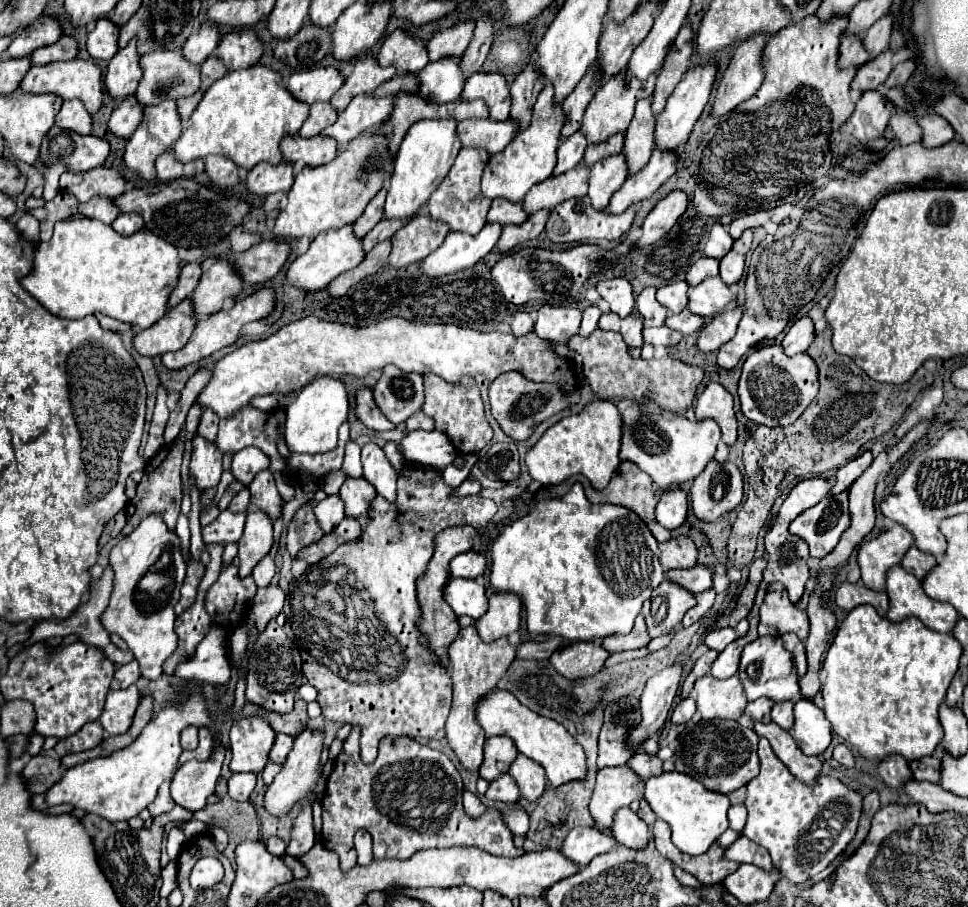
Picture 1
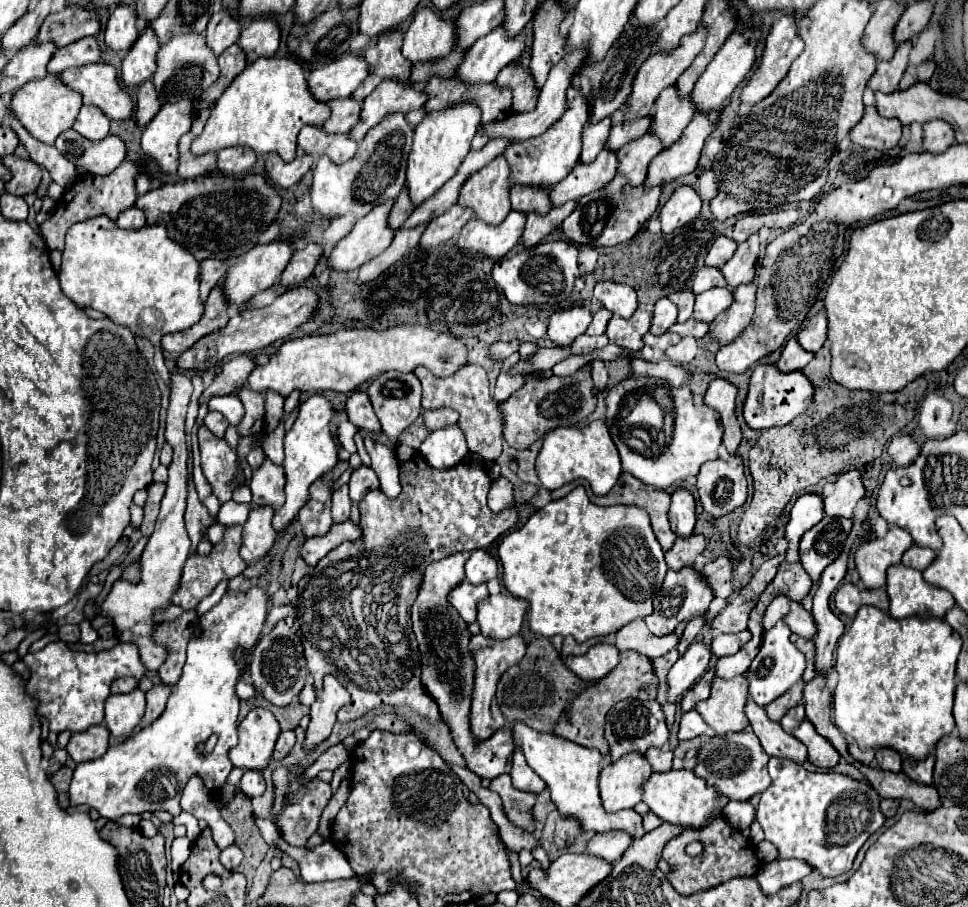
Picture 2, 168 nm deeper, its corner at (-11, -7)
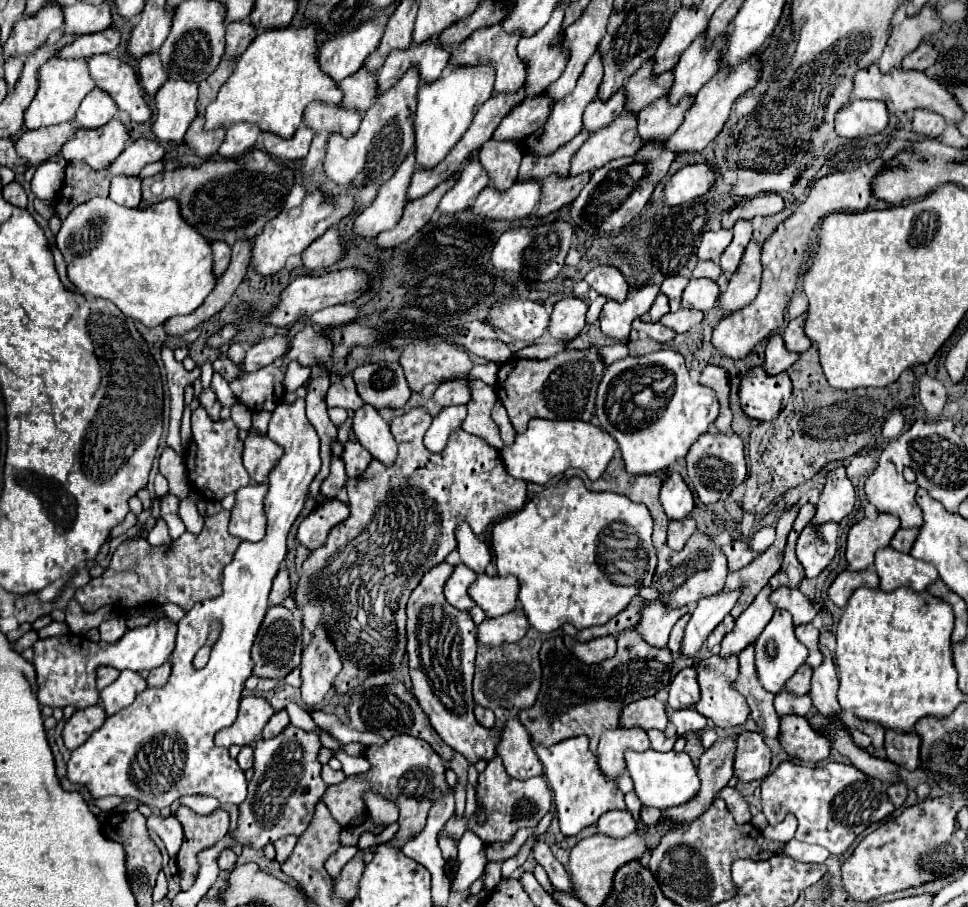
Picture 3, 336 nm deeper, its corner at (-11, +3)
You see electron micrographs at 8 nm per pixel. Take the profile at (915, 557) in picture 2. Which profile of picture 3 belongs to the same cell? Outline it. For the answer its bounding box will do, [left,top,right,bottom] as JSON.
[890,528,918,552]

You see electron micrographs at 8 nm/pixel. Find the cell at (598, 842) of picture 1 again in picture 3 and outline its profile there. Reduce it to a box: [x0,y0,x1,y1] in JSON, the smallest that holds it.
[598,810,636,838]

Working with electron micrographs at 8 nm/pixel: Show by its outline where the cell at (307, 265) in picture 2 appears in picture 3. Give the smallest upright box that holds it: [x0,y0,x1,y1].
[302,228,342,270]

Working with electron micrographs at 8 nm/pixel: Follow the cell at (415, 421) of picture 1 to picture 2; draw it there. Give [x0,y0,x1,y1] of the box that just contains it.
[424,408,458,432]

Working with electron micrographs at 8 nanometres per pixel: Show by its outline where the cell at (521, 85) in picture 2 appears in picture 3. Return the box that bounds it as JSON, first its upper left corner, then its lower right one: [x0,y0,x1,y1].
[518,4,566,98]

